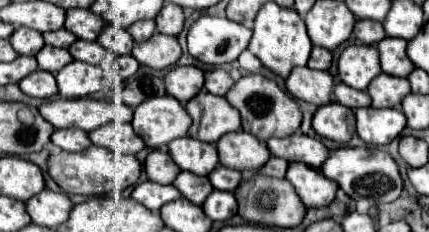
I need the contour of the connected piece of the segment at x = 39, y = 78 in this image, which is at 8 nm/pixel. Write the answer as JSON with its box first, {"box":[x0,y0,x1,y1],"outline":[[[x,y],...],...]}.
{"box":[20,70,58,98],"outline":[[[36,70],[34,74],[20,80],[20,90],[32,98],[50,98],[58,94],[56,78],[50,72]]]}

